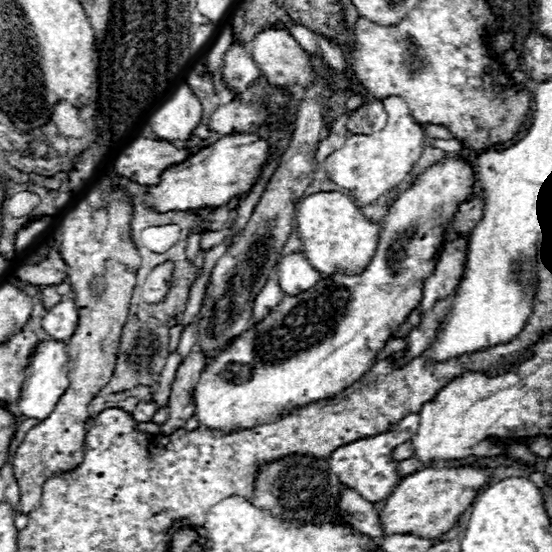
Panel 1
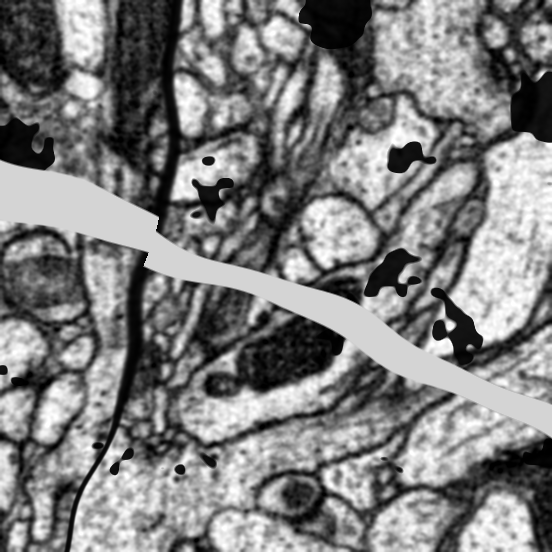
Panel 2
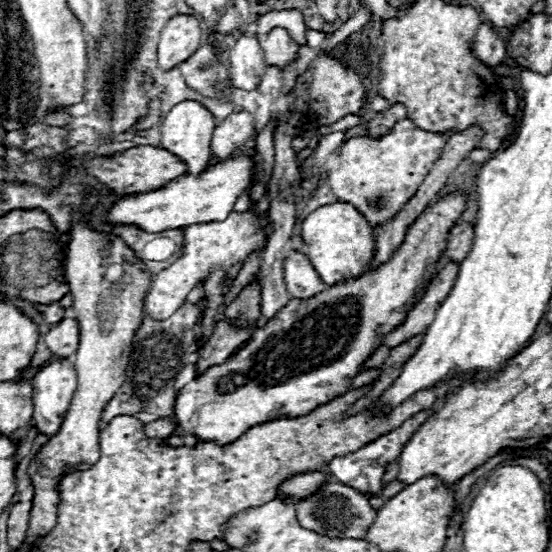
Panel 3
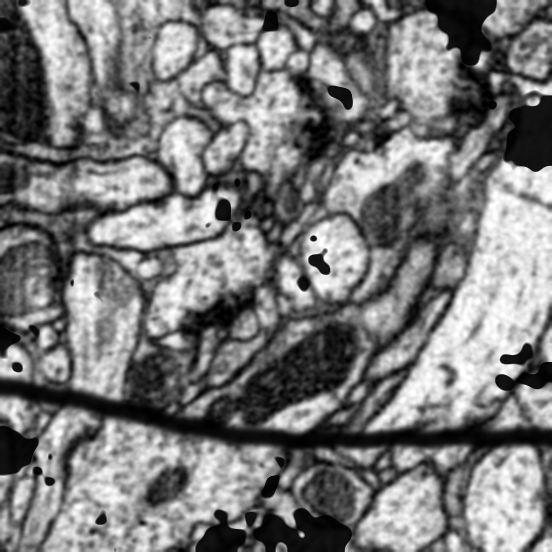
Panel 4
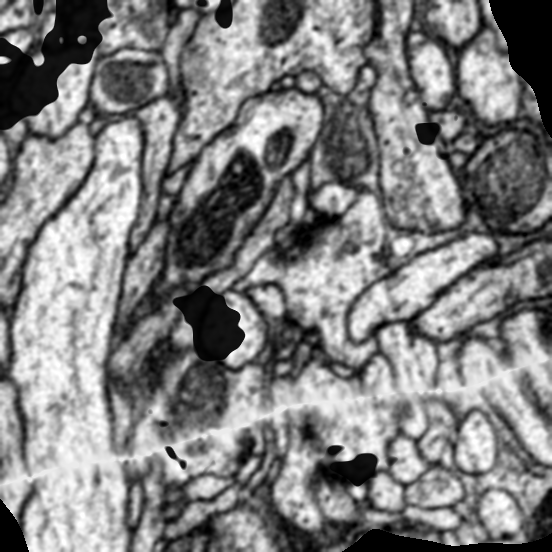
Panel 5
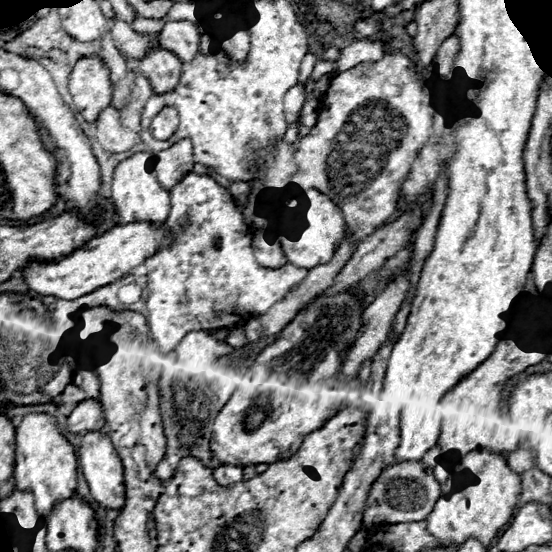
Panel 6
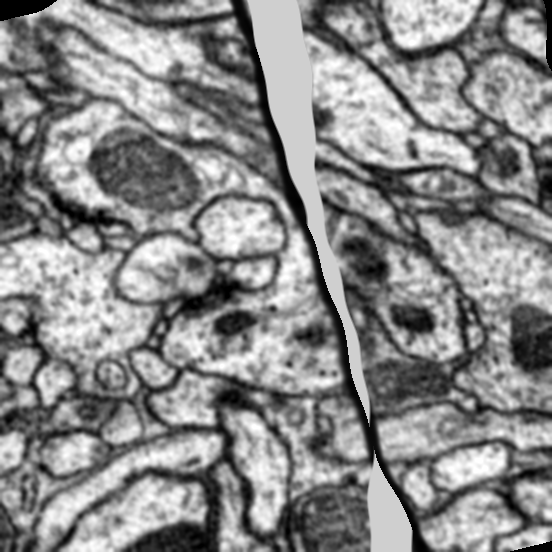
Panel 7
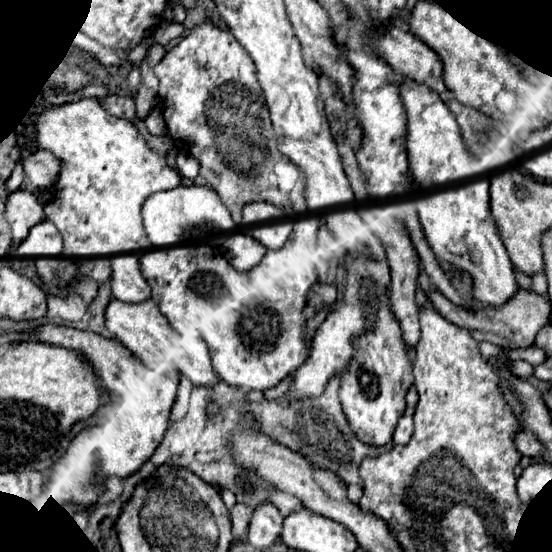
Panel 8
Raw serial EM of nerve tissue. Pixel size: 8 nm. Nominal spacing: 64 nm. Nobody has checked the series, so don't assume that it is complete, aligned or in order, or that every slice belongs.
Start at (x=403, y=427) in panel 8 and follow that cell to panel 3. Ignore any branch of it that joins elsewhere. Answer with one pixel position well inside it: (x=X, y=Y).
(x=161, y=429)

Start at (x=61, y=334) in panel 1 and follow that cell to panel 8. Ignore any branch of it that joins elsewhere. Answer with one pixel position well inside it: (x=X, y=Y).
(x=264, y=528)

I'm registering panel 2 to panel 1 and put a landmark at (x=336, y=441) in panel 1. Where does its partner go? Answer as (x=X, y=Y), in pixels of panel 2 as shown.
(x=328, y=456)

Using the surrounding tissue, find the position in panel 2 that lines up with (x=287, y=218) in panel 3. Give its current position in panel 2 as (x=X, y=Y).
(x=281, y=209)

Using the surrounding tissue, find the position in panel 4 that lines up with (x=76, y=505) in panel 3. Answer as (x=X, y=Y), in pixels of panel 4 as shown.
(x=78, y=485)

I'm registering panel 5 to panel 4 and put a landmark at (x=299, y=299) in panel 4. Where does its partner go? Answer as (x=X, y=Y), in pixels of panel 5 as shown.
(x=246, y=283)

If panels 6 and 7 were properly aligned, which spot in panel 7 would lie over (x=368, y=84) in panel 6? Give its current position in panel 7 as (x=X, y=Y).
(x=75, y=172)

